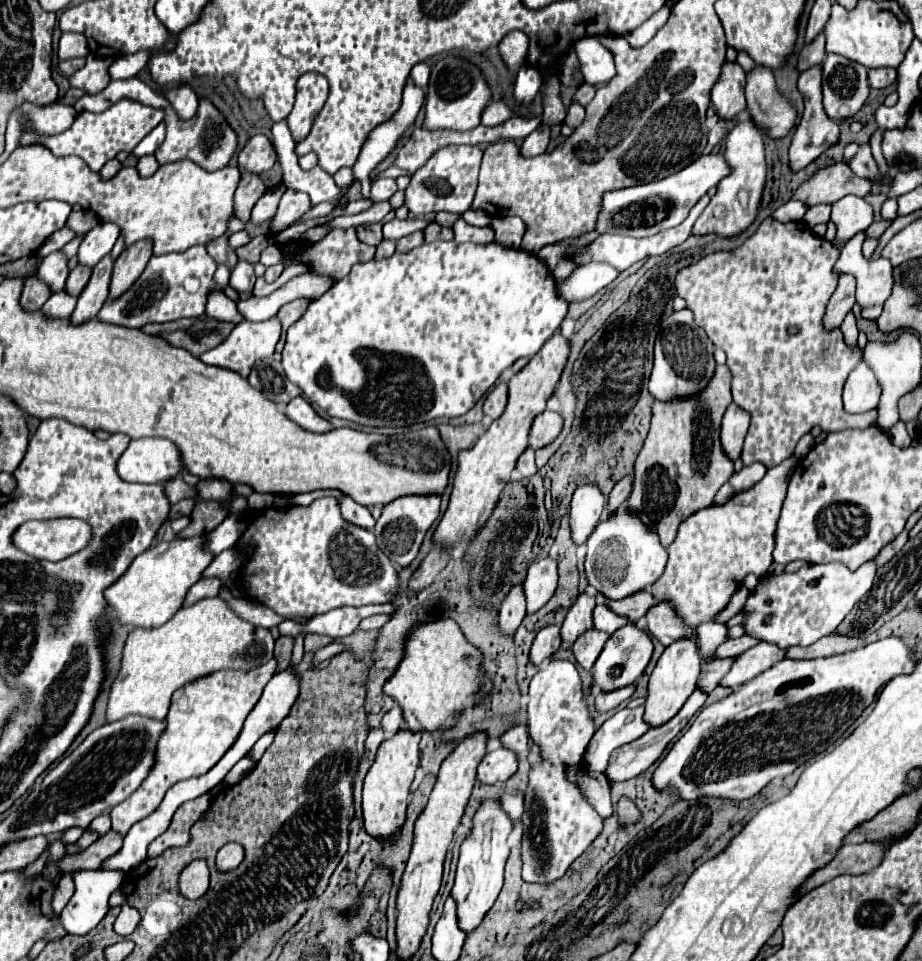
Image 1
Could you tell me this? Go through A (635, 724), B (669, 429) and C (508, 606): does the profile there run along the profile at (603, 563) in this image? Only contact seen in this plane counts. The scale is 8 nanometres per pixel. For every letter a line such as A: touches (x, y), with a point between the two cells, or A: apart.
A: apart
B: touches (647, 524)
C: apart

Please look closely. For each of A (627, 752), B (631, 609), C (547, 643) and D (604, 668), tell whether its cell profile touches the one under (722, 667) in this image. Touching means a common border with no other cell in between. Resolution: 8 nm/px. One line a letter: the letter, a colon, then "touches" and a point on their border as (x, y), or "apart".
A: touches (702, 691)
B: apart
C: apart
D: apart

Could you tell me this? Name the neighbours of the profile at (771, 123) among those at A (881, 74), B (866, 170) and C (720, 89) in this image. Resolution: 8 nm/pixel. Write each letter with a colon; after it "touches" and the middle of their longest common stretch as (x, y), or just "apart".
A: apart
B: apart
C: touches (744, 93)

